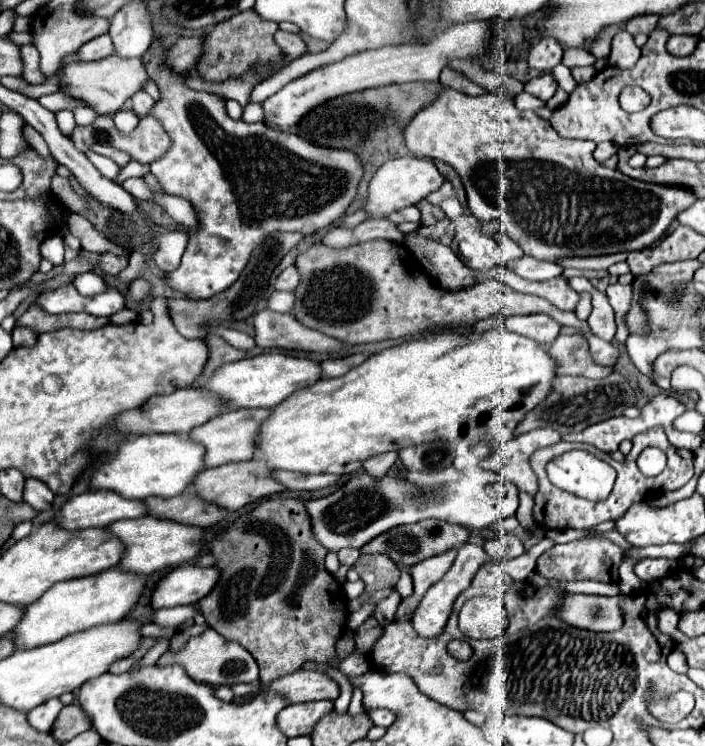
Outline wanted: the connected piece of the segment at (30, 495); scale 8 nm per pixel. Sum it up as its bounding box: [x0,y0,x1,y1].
[23,478,53,510]

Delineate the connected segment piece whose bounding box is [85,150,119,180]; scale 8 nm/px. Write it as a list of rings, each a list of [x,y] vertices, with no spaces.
[[[85,152],[85,156],[91,160],[91,164],[105,176],[105,178],[115,178],[117,174],[119,174],[119,166],[113,162],[113,160],[109,160],[109,158],[105,158],[105,156],[101,156],[101,154],[95,154],[95,152]]]

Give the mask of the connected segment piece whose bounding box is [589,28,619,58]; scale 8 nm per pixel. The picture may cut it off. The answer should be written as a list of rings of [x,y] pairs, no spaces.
[[[609,28],[609,30],[605,30],[603,34],[601,34],[601,38],[591,46],[591,54],[595,56],[595,58],[609,58],[609,54],[611,54],[611,38],[615,36],[615,32],[617,32],[619,28]]]

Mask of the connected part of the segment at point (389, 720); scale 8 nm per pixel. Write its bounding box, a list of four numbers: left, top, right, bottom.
[367,710,395,726]

